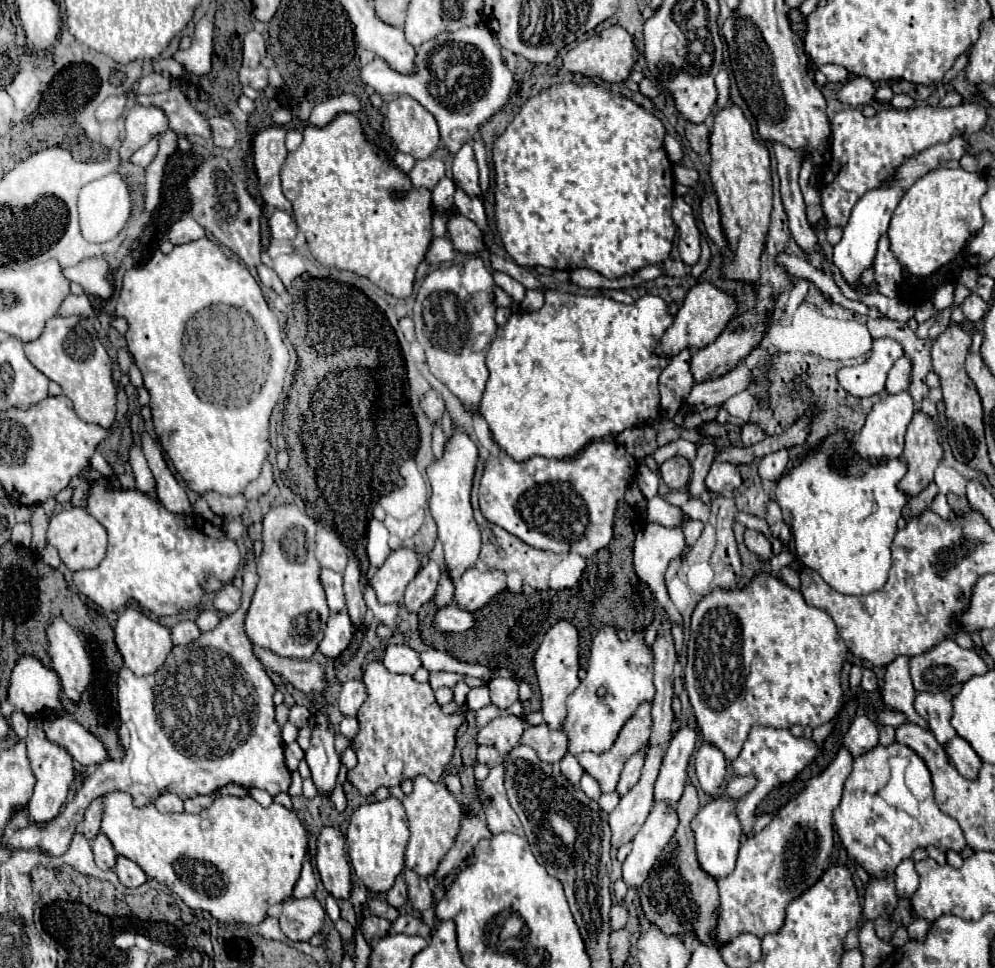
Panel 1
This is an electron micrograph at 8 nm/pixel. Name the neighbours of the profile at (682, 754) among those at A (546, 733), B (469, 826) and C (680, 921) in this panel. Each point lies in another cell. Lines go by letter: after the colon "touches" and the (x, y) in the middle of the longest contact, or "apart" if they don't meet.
A: apart
B: apart
C: touches (681, 795)

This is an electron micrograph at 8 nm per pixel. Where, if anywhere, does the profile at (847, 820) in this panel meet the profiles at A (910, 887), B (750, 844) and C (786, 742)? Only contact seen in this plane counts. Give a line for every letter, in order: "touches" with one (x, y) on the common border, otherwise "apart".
A: touches (898, 864)
B: touches (841, 795)
C: apart

